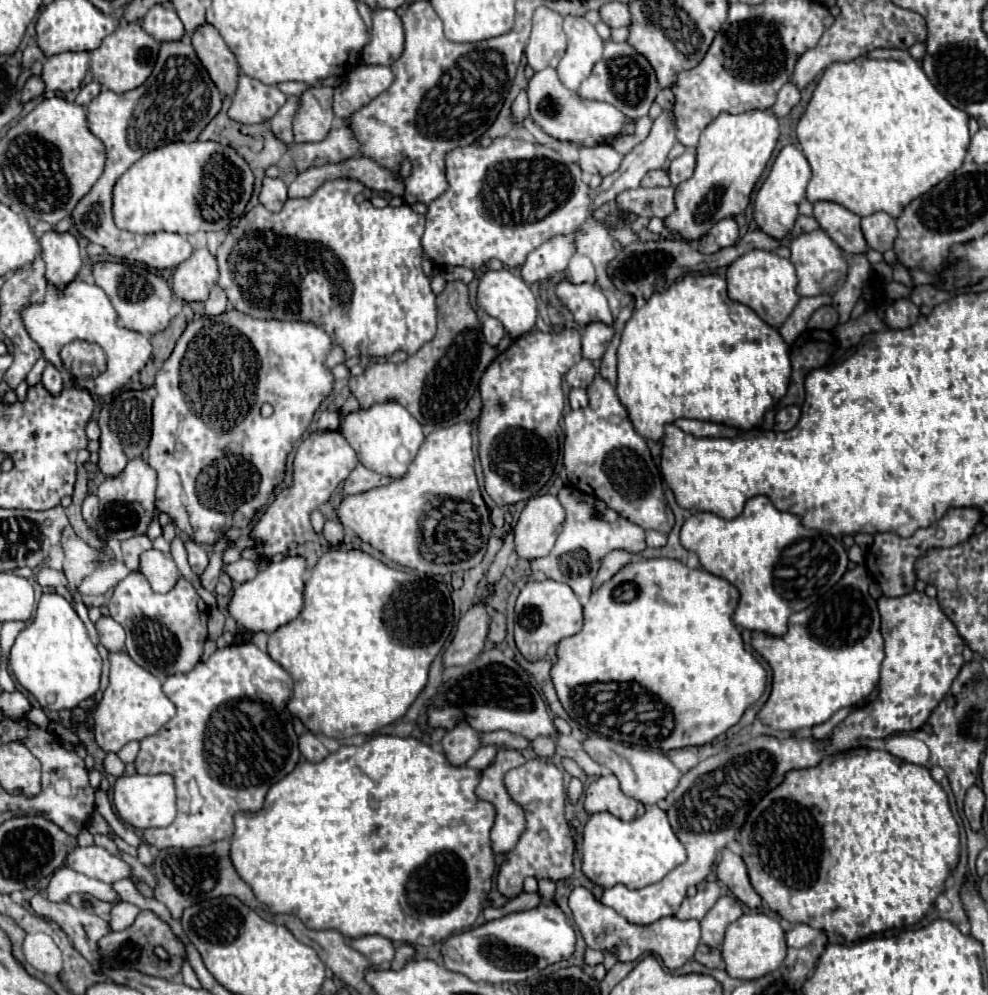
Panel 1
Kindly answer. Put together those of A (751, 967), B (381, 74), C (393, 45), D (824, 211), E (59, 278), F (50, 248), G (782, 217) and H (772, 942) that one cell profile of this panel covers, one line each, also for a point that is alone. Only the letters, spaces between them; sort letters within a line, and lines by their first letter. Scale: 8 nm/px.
A H
B
C
D
E F
G

